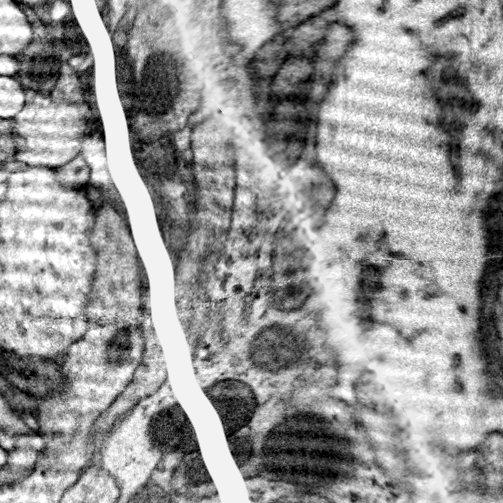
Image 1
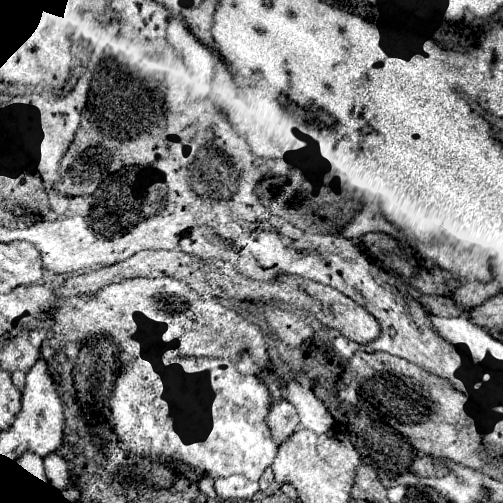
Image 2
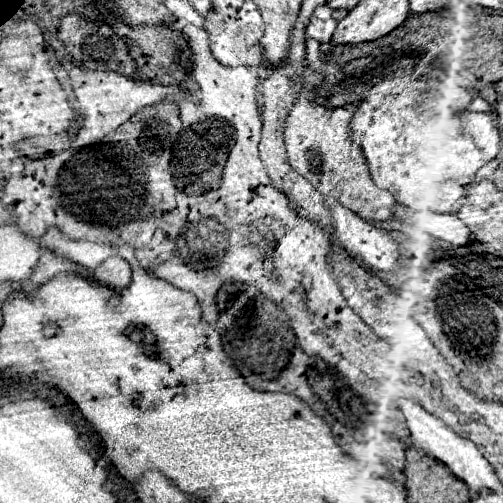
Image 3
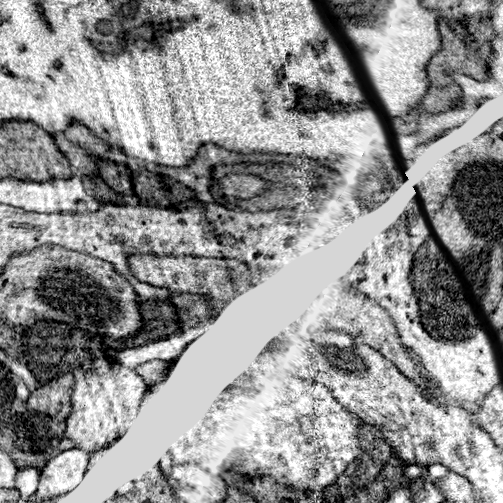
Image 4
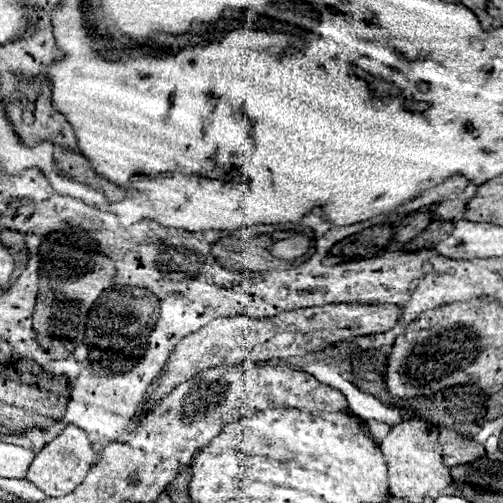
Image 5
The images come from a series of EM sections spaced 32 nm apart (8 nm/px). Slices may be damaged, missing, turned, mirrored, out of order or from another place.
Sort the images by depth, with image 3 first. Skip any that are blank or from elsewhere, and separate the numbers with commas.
3, 2, 1, 4, 5

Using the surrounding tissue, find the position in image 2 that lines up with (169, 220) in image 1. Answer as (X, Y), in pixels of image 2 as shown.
(269, 325)

